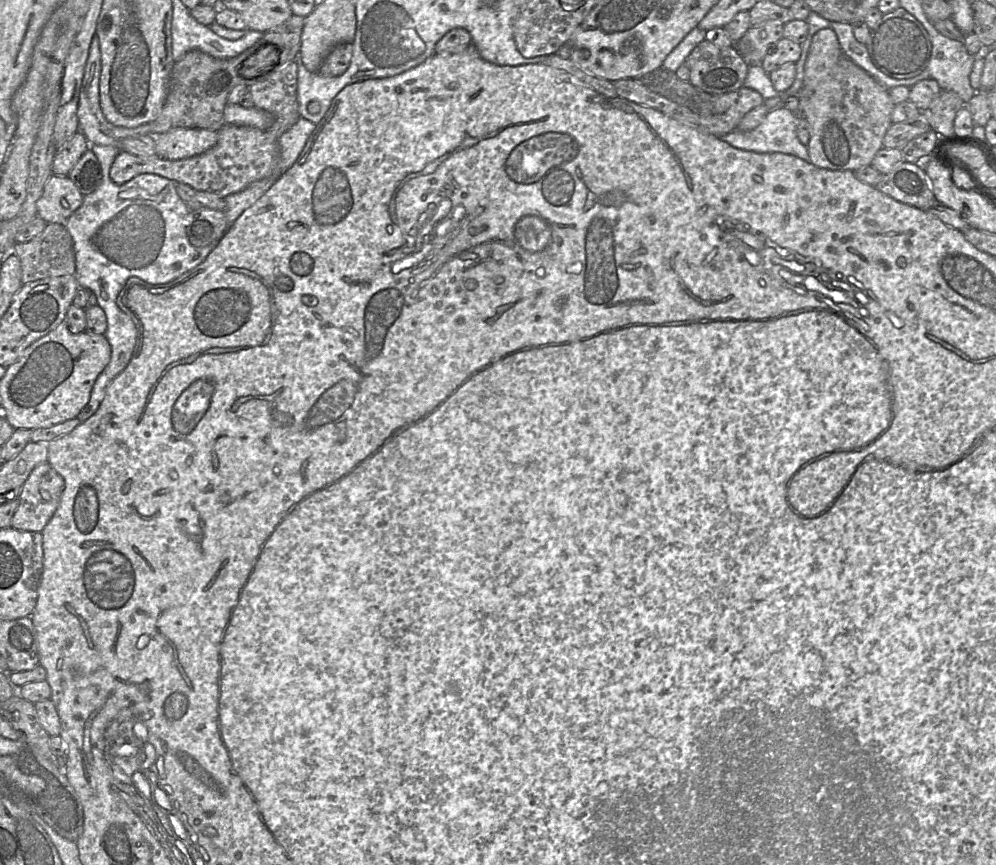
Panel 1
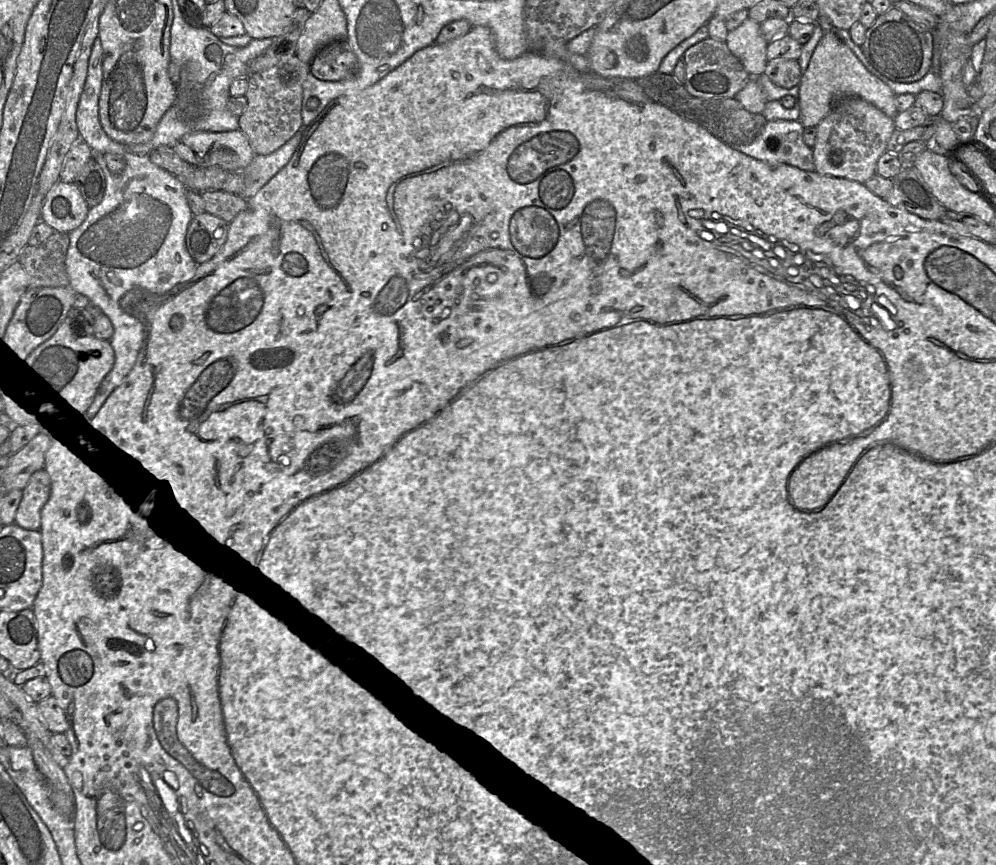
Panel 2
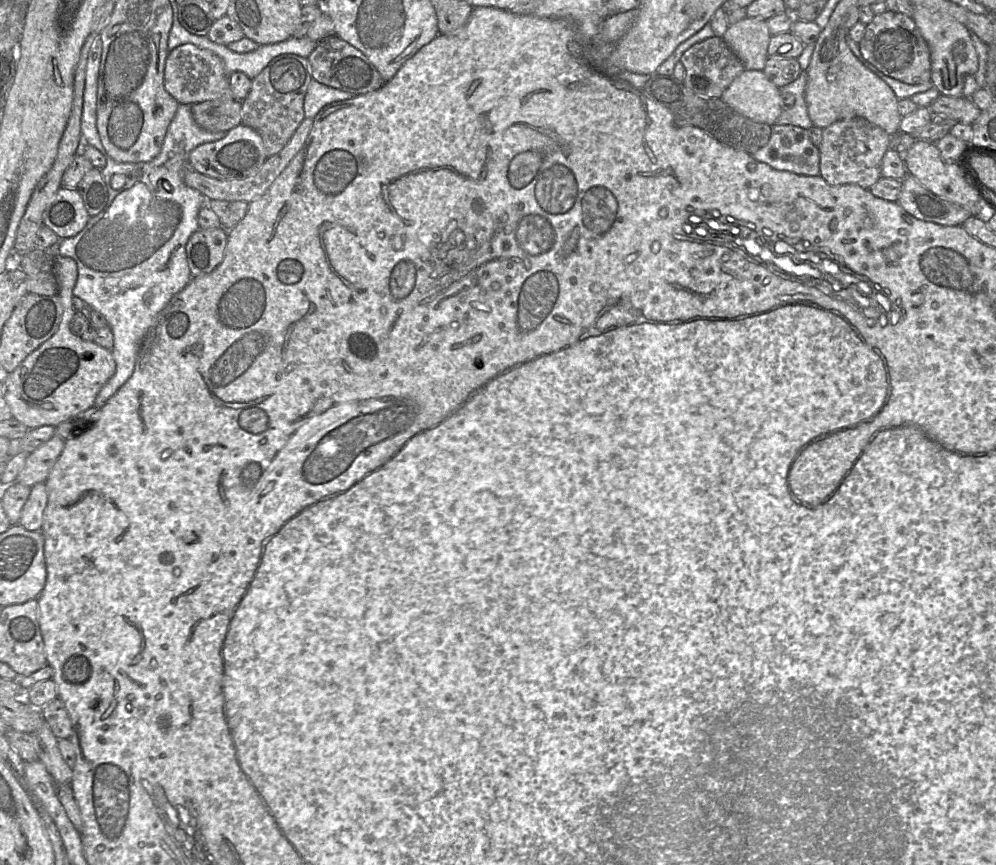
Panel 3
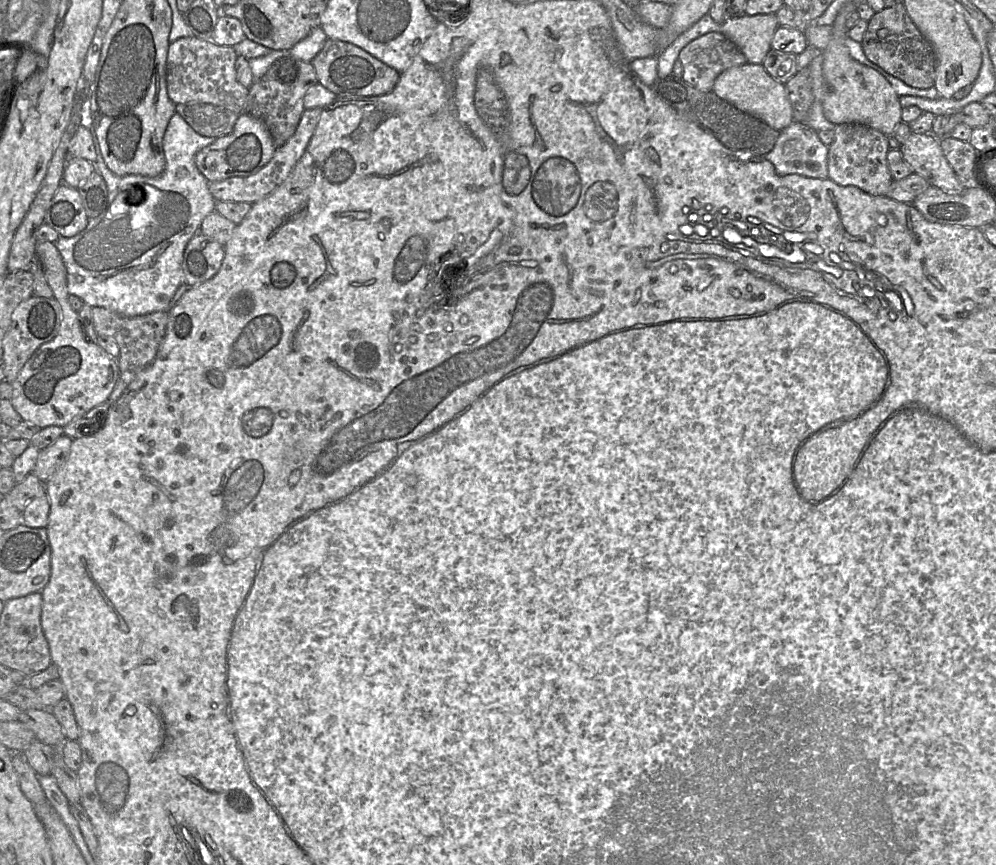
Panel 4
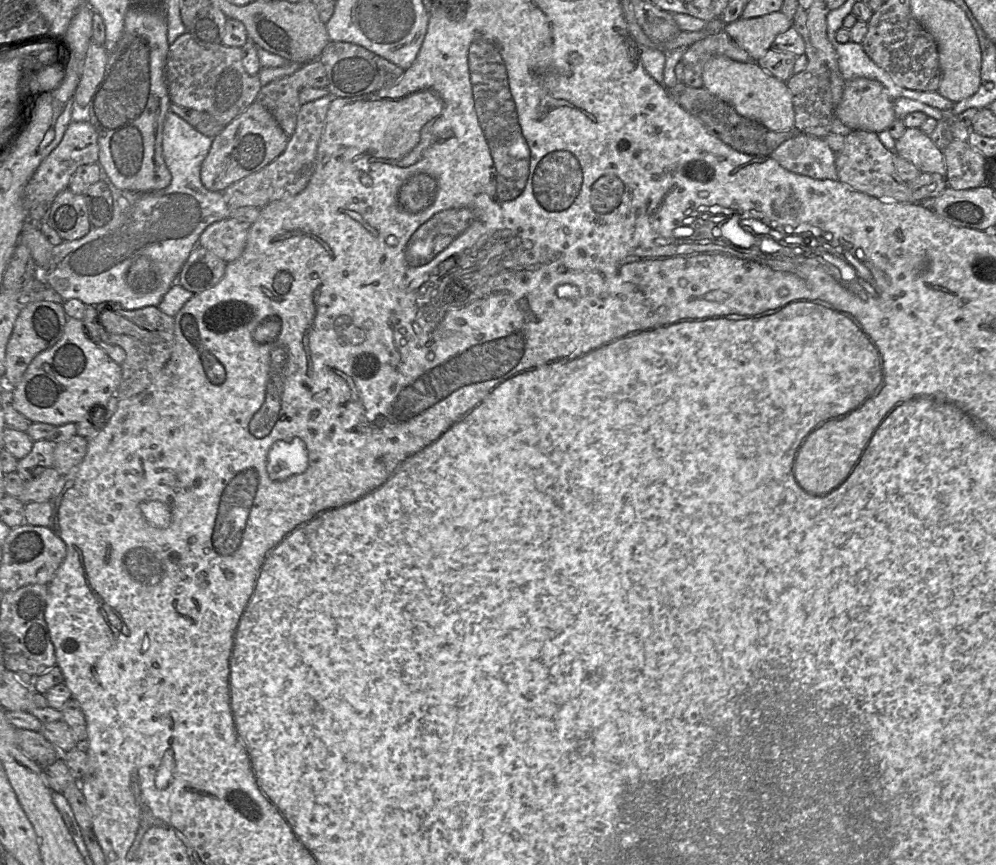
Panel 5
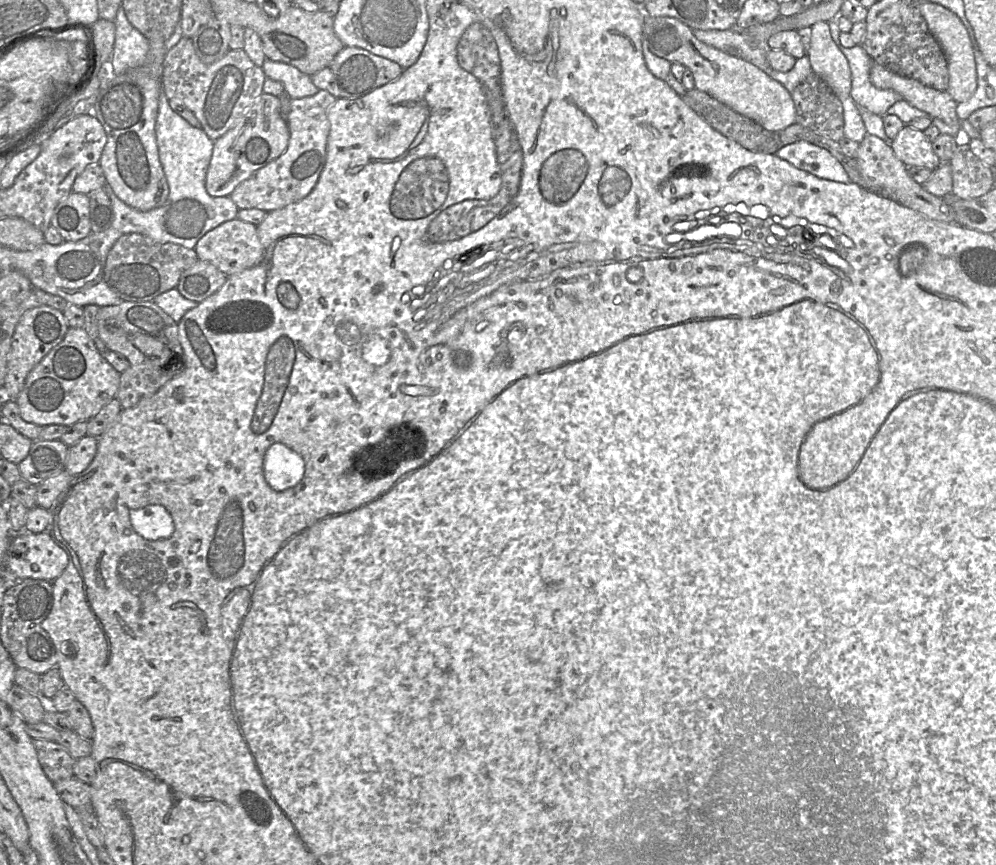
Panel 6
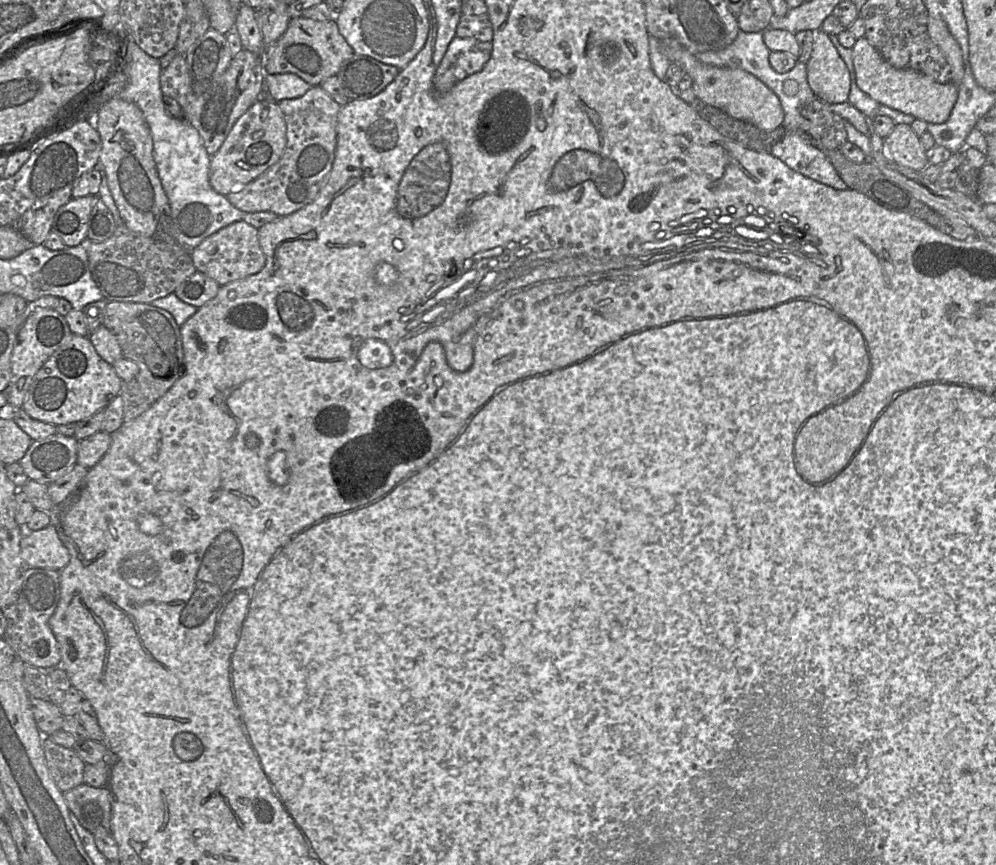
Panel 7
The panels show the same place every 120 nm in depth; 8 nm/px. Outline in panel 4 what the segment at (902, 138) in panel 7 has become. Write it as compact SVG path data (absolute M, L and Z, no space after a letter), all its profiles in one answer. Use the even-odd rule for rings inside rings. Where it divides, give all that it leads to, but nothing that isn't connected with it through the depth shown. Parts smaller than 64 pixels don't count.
M911 133L899 148L912 171L922 176L930 186L947 193L960 193L965 187L947 161L940 139L931 133Z

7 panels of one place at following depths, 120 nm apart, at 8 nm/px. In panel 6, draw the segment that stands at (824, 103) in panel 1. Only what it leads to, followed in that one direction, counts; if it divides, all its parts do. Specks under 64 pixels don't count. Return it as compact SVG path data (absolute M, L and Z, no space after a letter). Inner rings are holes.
M867 133L859 143L855 161L863 178L872 185L869 191L920 212L930 219L954 222L951 208L945 199L930 194L922 185L916 183L908 175L906 166L895 156L889 143Z

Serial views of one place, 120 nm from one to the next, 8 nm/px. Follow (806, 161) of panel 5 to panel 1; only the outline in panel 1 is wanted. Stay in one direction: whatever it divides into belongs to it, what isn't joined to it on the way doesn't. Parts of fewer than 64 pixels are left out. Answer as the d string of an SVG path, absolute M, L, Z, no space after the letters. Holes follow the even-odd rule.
M785 107L768 111L762 122L754 129L749 131L733 130L721 137L731 146L757 153L783 153L794 155L802 160L809 160L808 149L803 145L797 136L798 115Z

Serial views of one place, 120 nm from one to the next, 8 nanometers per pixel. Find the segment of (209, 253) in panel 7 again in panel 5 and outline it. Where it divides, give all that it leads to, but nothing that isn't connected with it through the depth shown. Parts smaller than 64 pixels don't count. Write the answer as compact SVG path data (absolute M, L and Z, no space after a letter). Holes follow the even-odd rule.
M231 218L214 222L201 233L198 245L226 263L232 262L244 251L250 225Z

